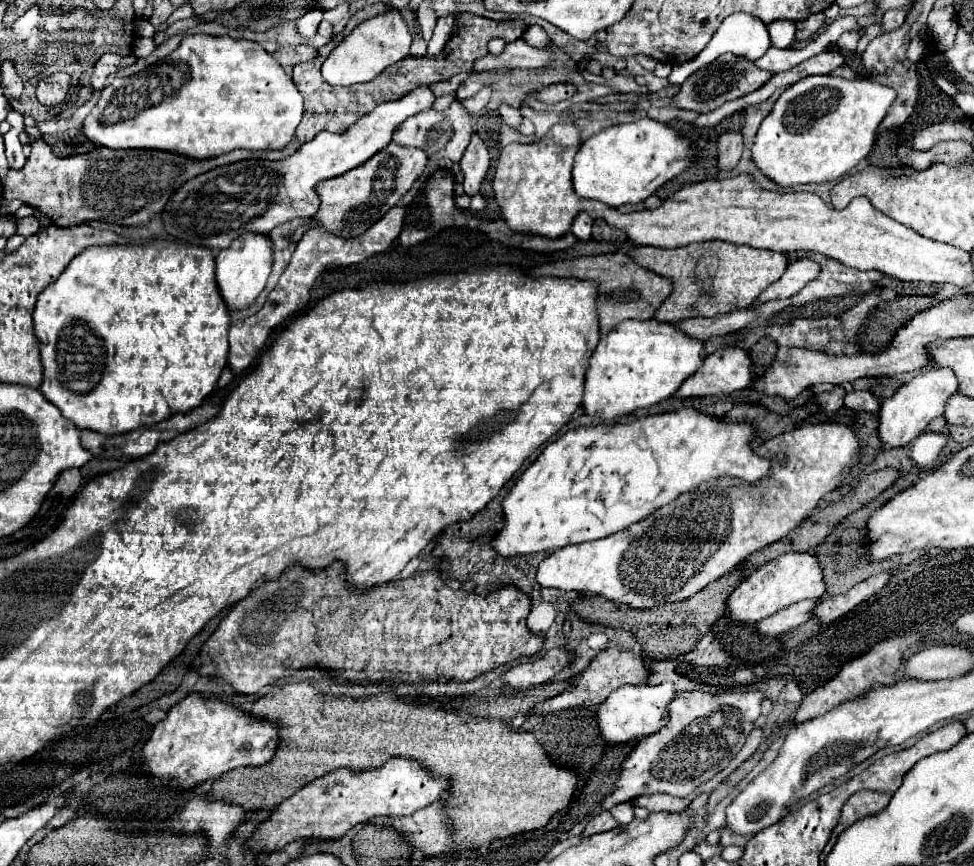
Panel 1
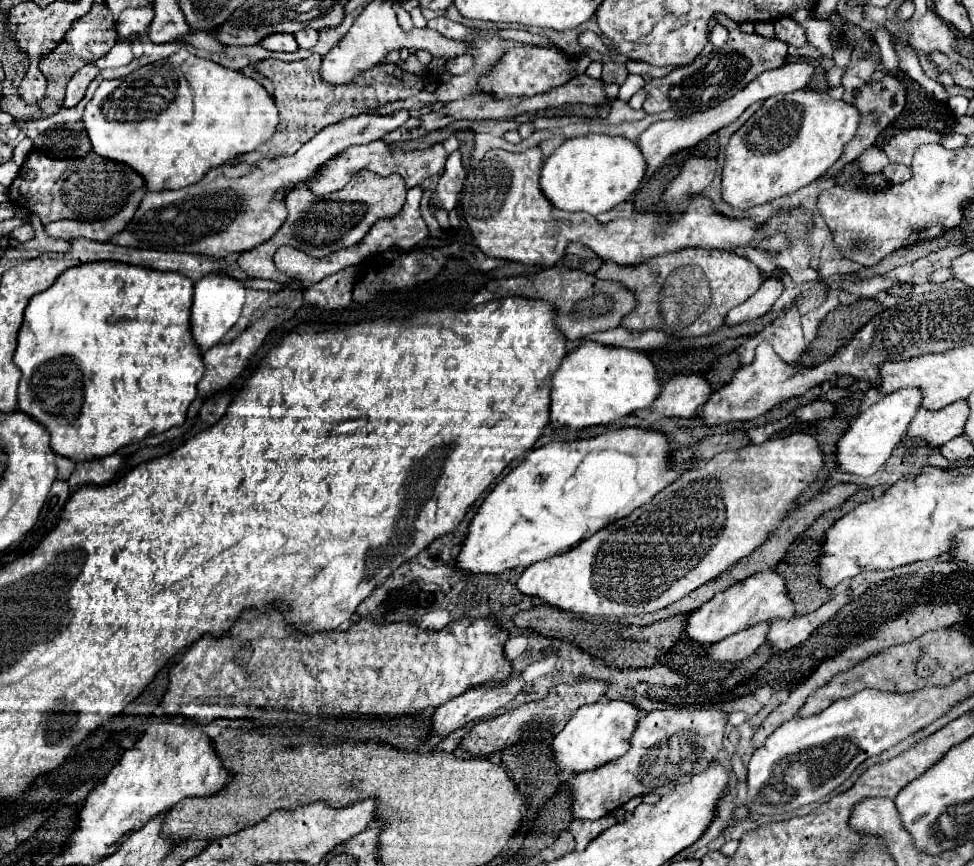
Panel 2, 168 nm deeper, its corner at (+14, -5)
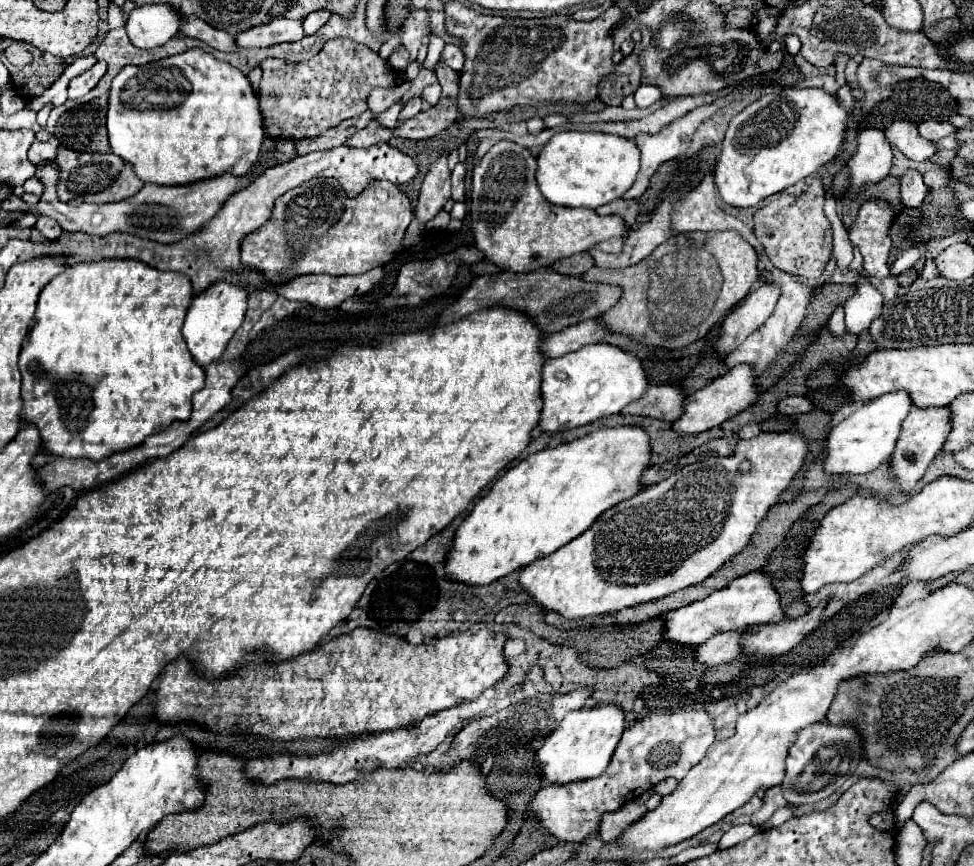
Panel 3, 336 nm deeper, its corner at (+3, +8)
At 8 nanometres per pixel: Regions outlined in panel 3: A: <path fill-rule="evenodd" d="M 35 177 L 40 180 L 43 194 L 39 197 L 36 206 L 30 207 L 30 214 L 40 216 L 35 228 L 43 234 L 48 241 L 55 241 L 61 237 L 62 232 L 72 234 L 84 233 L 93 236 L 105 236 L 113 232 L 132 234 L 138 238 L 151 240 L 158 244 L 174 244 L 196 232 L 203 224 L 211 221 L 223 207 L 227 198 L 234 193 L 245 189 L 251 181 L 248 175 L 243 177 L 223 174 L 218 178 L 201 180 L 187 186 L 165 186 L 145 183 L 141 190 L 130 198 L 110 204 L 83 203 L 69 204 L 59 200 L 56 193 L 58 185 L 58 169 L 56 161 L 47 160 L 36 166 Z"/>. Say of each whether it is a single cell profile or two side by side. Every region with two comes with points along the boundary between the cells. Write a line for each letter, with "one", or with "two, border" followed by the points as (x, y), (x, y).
A: two, border (40, 217), (42, 215), (52, 217), (63, 230)

